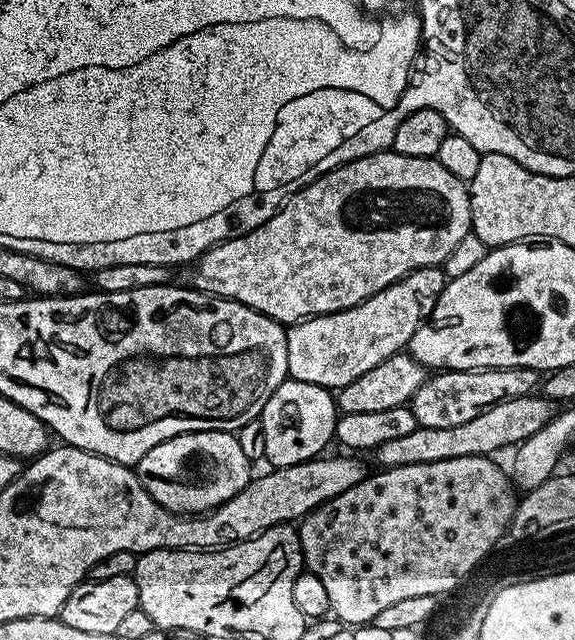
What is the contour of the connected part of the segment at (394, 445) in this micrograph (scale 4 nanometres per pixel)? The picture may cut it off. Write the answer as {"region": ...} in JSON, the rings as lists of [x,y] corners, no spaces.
{"region":[[[532,395],[521,399],[505,399],[501,403],[481,411],[481,415],[469,419],[469,423],[461,423],[457,427],[425,427],[421,425],[413,431],[409,431],[409,435],[400,435],[397,439],[388,439],[386,443],[381,443],[374,449],[373,457],[379,464],[376,466],[383,469],[396,469],[397,467],[416,465],[417,463],[437,463],[441,459],[491,457],[495,455],[498,449],[503,449],[506,445],[518,447],[525,439],[529,439],[529,435],[537,435],[537,431],[541,431],[541,427],[545,427],[545,423],[549,423],[556,412],[556,406],[543,395]]]}

